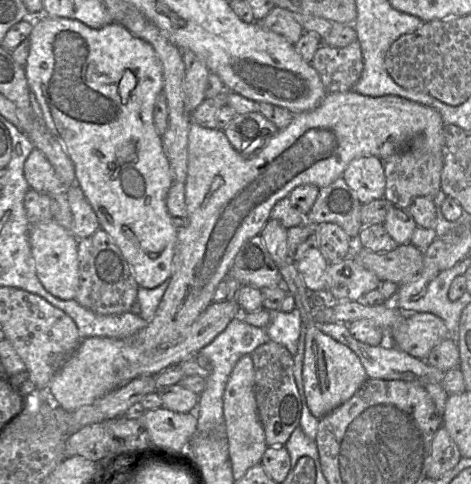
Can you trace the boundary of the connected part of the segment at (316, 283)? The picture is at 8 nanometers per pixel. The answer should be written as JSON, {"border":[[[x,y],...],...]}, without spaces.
{"border":[[[311,247],[304,256],[295,263],[306,287],[315,292],[324,292],[326,285],[326,270],[329,262],[319,248]]]}

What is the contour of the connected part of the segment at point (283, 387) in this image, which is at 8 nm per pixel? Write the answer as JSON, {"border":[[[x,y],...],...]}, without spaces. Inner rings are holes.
{"border":[[[274,341],[258,346],[251,358],[254,368],[254,392],[259,417],[265,433],[267,447],[284,446],[301,416],[301,400],[294,378],[294,356],[288,349]]]}

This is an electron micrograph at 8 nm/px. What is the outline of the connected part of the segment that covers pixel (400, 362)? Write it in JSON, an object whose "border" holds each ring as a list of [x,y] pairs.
{"border":[[[334,321],[327,323],[318,323],[318,325],[315,325],[315,327],[324,334],[349,347],[359,357],[368,378],[383,380],[403,380],[420,384],[429,393],[436,405],[439,414],[443,418],[446,401],[449,397],[448,393],[443,387],[443,379],[446,372],[434,366],[431,366],[424,360],[415,358],[408,353],[398,349],[393,345],[393,343],[371,346],[369,344],[360,342],[350,334],[347,323]]]}

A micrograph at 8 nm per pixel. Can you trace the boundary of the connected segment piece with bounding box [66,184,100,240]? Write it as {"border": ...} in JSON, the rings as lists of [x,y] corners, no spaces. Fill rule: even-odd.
{"border":[[[77,184],[67,187],[66,197],[73,215],[71,233],[74,237],[81,240],[94,234],[100,223],[81,188]]]}

